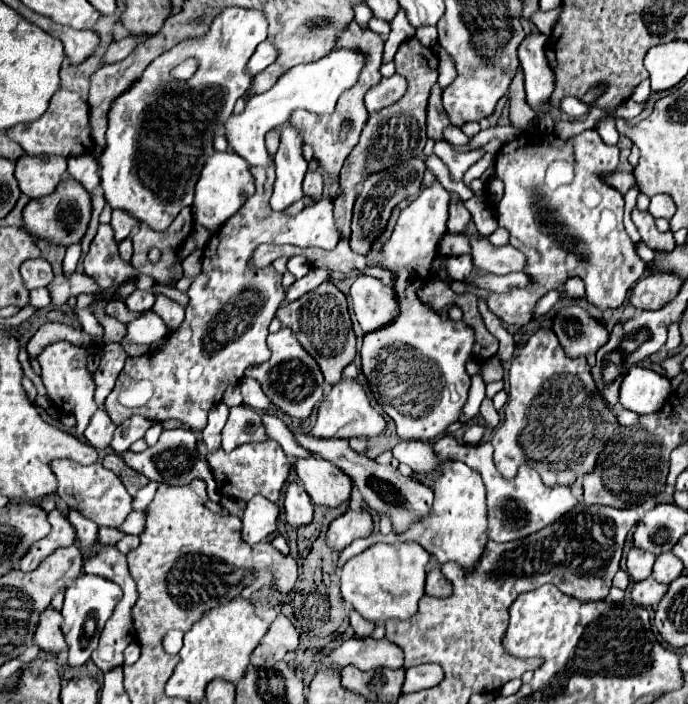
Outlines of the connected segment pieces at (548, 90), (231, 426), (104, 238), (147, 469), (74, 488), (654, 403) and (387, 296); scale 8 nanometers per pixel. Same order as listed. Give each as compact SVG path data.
M528 32L522 44L518 46L518 60L526 84L526 102L536 112L548 102L554 90L554 72L548 64L544 48L546 36L532 32Z
M248 406L230 408L230 416L224 426L224 442L222 442L224 452L232 452L234 448L248 442L264 442L264 440L268 440L268 434L262 424L260 412Z
M108 224L98 228L82 266L84 274L94 278L100 288L118 288L134 276L134 268L120 260L118 244L112 240L112 228Z
M178 428L178 430L172 430L172 432L162 432L160 434L160 440L158 440L156 448L148 448L144 452L124 452L122 454L122 460L136 472L144 474L148 480L152 482L166 482L170 486L184 486L184 484L190 484L192 480L204 480L206 482L206 488L208 488L208 498L212 502L220 502L220 494L216 492L216 482L212 478L212 472L208 468L206 462L200 460L200 454L198 454L198 438L192 430L188 428Z
M52 460L50 466L52 466L52 472L58 480L56 494L68 506L76 508L78 512L82 512L84 518L96 522L98 526L118 528L120 522L124 522L124 518L132 510L132 496L128 496L120 478L112 470L106 470L102 464L96 462L90 466L84 466L74 460Z
M632 366L620 384L620 404L636 414L652 414L664 406L672 394L666 376L640 366Z
M358 276L350 288L354 314L364 332L380 330L398 316L398 302L392 288L370 276Z

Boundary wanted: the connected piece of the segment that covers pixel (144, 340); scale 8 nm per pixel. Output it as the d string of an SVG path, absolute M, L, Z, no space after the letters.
M148 310L128 324L126 340L150 346L152 342L158 342L160 338L164 338L166 334L168 334L168 328L164 320L154 310Z

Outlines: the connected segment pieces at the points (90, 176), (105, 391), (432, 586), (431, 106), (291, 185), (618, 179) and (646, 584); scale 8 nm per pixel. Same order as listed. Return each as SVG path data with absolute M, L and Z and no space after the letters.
M70 156L68 158L68 174L80 180L90 194L100 184L98 169L98 160L92 156Z
M106 344L102 350L102 362L98 366L98 370L94 372L94 380L96 380L96 404L99 409L104 410L104 400L112 392L114 382L120 374L120 370L126 362L126 352L122 350L120 344Z
M432 568L426 576L426 594L428 596L438 596L438 598L444 598L448 596L448 592L452 590L450 588L452 584L448 584L448 580L444 580L444 574L440 572L440 568Z
M434 84L428 100L428 136L434 140L442 140L442 130L448 126L448 116L440 104L440 96L442 88Z
M284 124L280 128L280 148L274 154L276 166L276 182L270 206L274 210L286 210L292 202L300 200L302 194L302 178L308 170L308 162L302 156L302 136L300 130L292 124Z
M612 172L612 174L608 174L608 176L604 178L604 182L606 182L608 186L612 186L614 190L626 194L628 188L636 184L636 178L634 178L632 172Z
M648 576L646 580L642 582L636 582L634 588L632 588L632 600L640 606L652 606L656 602L660 602L660 598L666 594L666 588L664 584L656 582L652 576Z

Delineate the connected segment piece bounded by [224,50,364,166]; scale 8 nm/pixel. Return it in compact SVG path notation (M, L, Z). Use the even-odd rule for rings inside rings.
M332 50L328 56L320 58L318 62L300 64L298 68L288 70L268 92L248 98L242 114L232 114L224 122L224 134L228 138L228 146L232 148L232 152L244 158L248 166L272 164L272 156L266 152L264 146L264 136L270 130L280 128L296 108L304 108L314 114L332 112L336 108L336 100L340 98L340 92L348 90L358 80L362 66L364 66L364 56L360 56L360 52Z

